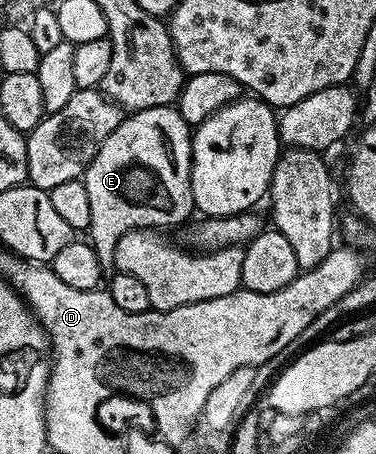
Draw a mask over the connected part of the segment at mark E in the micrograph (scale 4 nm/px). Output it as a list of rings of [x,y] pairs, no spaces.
[[[156,106],[122,117],[119,128],[115,128],[115,132],[111,132],[111,136],[107,136],[98,145],[97,154],[83,175],[87,196],[91,199],[91,224],[87,234],[97,253],[102,256],[112,255],[119,236],[129,230],[180,227],[188,223],[191,218],[189,213],[194,213],[195,210],[191,192],[192,167],[191,128],[173,106]]]

